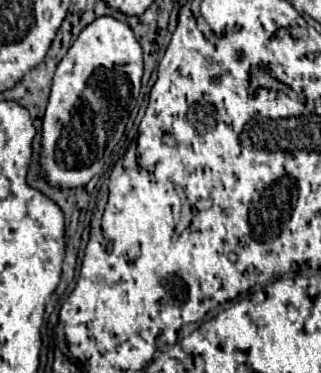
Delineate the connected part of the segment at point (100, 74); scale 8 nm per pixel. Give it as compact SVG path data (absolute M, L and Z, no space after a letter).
M99 16L81 30L55 70L43 118L41 164L49 184L59 188L83 186L105 168L137 104L141 76L143 50L127 22L113 16Z

